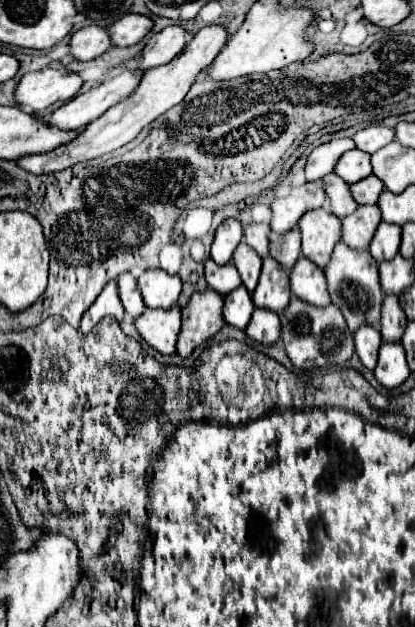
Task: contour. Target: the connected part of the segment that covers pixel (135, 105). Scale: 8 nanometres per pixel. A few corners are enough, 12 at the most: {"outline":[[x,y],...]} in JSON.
{"outline":[[202,27],[170,63],[54,151],[16,163],[56,173],[130,143],[182,103],[228,35]]}

